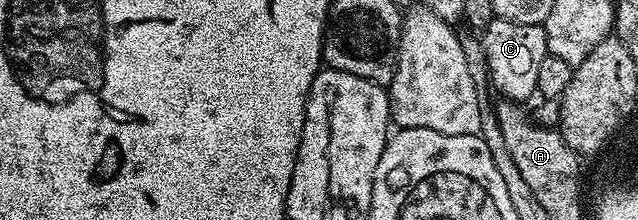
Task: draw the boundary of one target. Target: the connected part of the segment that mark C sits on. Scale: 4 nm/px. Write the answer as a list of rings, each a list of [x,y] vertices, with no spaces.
[[[494,17],[483,29],[483,42],[492,90],[509,101],[534,98],[537,95],[539,64],[547,54],[544,26],[539,23],[516,23]]]

